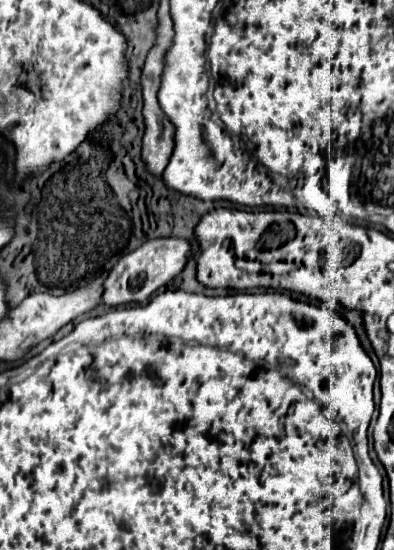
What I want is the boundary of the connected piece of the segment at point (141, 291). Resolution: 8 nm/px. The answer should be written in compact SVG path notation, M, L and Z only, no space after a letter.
M158 238L158 240L146 240L138 250L124 254L118 264L110 270L108 278L102 284L102 296L100 304L106 308L130 304L130 302L144 302L148 300L160 286L170 282L176 274L182 272L186 266L190 252L190 244L182 238Z

